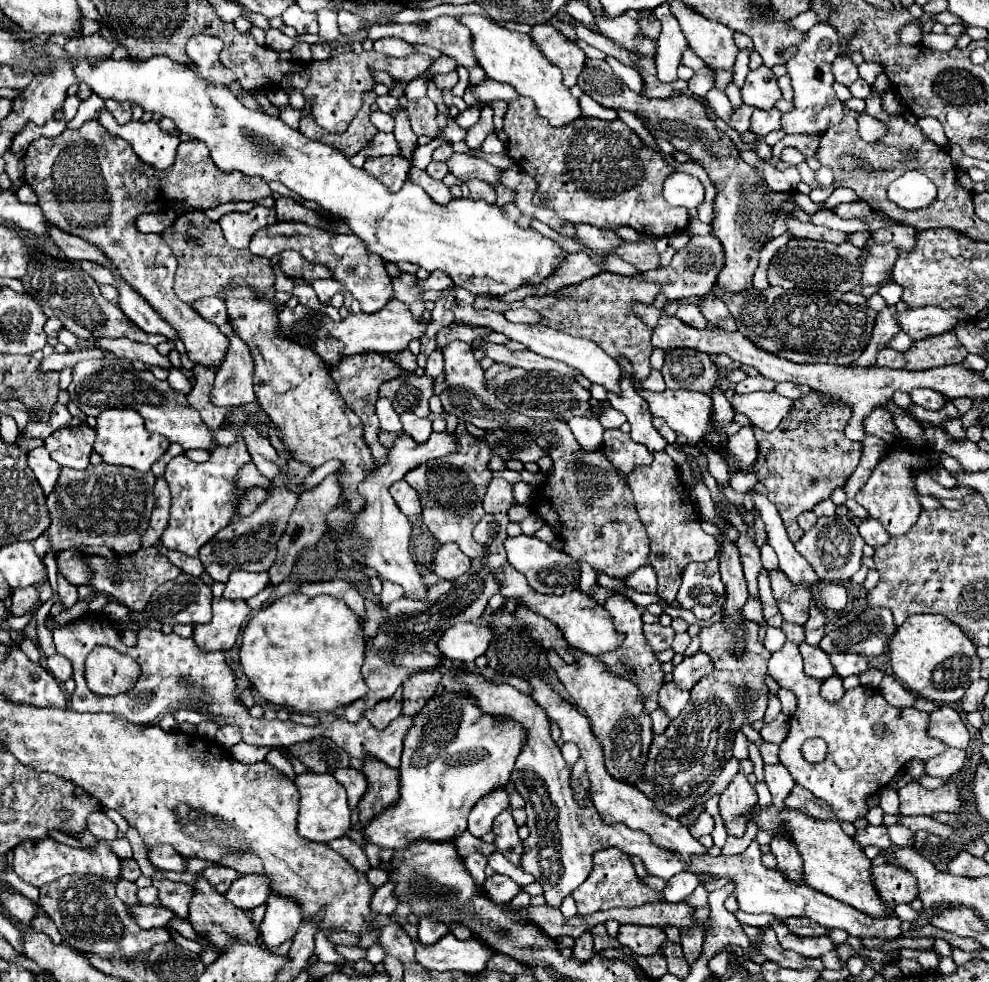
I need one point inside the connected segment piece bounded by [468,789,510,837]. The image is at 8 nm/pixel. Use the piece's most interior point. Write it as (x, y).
(488, 808)

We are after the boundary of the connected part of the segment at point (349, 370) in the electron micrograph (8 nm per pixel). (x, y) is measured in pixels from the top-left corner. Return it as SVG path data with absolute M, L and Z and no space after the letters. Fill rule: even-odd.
M362 353L362 355L352 355L352 357L344 357L340 361L340 365L336 369L330 369L330 375L344 399L344 403L360 417L360 421L364 423L364 439L372 451L372 457L382 463L386 453L382 449L382 445L376 441L378 437L378 417L376 417L376 399L378 399L378 387L384 383L384 381L390 381L390 379L396 379L400 375L404 375L406 371L402 371L400 367L396 367L392 363L392 359L388 359L386 355L380 355L380 353Z

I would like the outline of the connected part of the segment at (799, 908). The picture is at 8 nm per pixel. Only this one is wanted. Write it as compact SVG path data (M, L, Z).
M754 839L748 845L748 849L740 855L696 857L696 861L692 861L692 873L698 877L700 877L700 873L712 873L712 877L726 879L728 883L732 883L738 907L744 913L766 913L766 915L774 915L774 917L782 917L782 919L784 917L808 917L808 919L816 921L818 925L824 925L828 929L844 929L854 937L876 937L876 939L884 939L884 941L896 941L902 937L900 919L896 915L872 919L872 917L860 913L858 909L854 909L838 899L832 899L824 893L818 893L816 889L812 889L804 883L792 885L792 881L782 877L776 869L774 871L764 869L760 857L762 857L760 845Z

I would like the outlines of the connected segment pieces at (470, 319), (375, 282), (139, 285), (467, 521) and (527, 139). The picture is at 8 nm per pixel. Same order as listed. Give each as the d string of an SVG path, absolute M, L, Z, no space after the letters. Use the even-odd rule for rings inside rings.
M456 301L456 303L452 305L452 311L454 311L454 315L456 315L458 321L464 321L464 323L468 323L468 325L472 325L472 327L480 327L480 325L482 325L482 327L490 327L492 331L504 333L508 339L522 343L528 351L534 351L534 353L538 353L538 355L542 355L542 357L552 357L552 359L564 361L566 365L578 369L578 371L580 371L584 377L588 377L592 383L602 385L602 387L608 389L610 393L620 393L620 377L622 377L620 367L618 367L618 363L616 363L612 357L608 357L608 355L604 353L604 349L600 349L594 341L588 341L588 339L582 339L582 337L572 337L572 335L568 335L568 333L564 333L564 331L556 331L556 329L544 327L544 325L534 325L534 327L532 327L532 325L510 323L510 321L506 321L504 315L500 315L500 313L492 313L492 311L486 311L486 309L476 311L472 305L466 305L466 303L462 303L462 301Z
M276 223L276 225L270 225L268 229L256 231L252 235L248 249L254 255L262 255L268 259L272 259L274 255L278 255L284 249L296 249L308 261L328 265L328 269L332 271L332 277L336 281L340 281L354 295L354 299L360 301L364 313L376 313L394 297L392 279L386 271L382 257L378 253L374 255L372 251L364 249L364 245L360 245L360 239L356 235L328 233L328 231L310 227L306 223Z
M86 121L80 129L74 129L74 131L66 129L58 137L52 137L52 139L46 139L46 137L36 139L28 147L22 161L24 161L24 181L38 193L38 199L40 199L38 205L42 207L48 221L70 235L82 237L82 239L98 245L110 257L110 261L118 267L124 281L134 291L138 291L160 313L160 317L178 331L182 343L186 345L190 359L198 365L218 371L228 353L228 337L216 325L204 321L190 305L184 305L176 297L176 293L172 289L174 271L176 271L176 261L174 261L172 249L162 241L160 235L140 233L136 229L136 217L142 213L158 213L158 211L170 207L174 201L186 201L192 209L212 209L212 207L218 207L220 203L228 203L228 201L256 201L256 199L268 197L272 193L268 183L260 177L248 177L240 171L224 173L224 171L216 169L216 165L208 153L208 147L196 139L184 141L178 147L176 161L172 167L168 167L164 171L154 169L148 163L140 161L140 157L136 157L130 143L120 141L118 137L112 137L98 121Z
M470 435L470 445L458 447L456 455L452 453L452 455L446 455L444 459L428 461L412 469L404 477L410 483L410 487L414 487L420 493L422 521L428 527L428 531L440 543L456 543L462 549L462 553L466 553L470 559L480 559L482 563L488 557L488 547L474 541L472 529L484 517L482 499L486 493L486 487L492 481L492 471L488 467L490 459L492 459L490 445ZM434 465L438 465L438 469L434 469Z
M518 97L508 103L504 117L504 131L508 133L508 153L520 169L538 181L534 203L546 203L548 195L556 191L574 193L586 189L590 193L586 203L598 203L592 225L600 229L616 229L630 225L650 237L666 237L682 233L688 227L688 211L672 207L664 201L662 185L674 167L648 149L640 137L620 119L580 119L566 127L552 127L544 117L538 117L536 107L528 97Z

